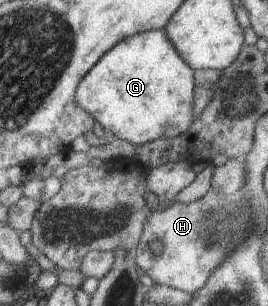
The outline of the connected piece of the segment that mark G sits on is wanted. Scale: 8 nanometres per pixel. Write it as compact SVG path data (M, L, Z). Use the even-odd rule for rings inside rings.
M163 29L143 31L117 43L88 71L75 98L108 136L135 146L183 134L197 118L194 71Z

